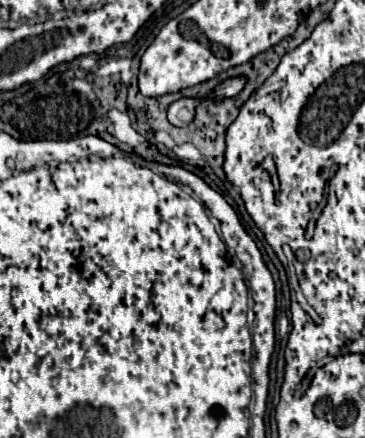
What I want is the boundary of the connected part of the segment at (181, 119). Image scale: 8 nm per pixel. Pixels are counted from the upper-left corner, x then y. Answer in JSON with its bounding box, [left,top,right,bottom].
[169,98,197,126]

